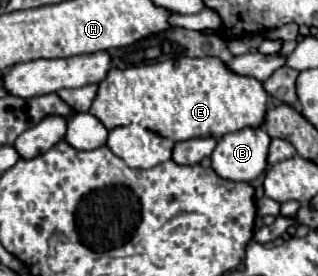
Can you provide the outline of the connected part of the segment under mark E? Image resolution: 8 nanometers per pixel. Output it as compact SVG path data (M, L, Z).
M205 56L205 58L171 58L157 64L145 64L137 68L111 68L109 76L99 84L97 96L89 108L89 114L93 114L107 130L129 126L129 124L141 124L147 130L153 130L165 138L171 138L173 142L189 140L189 138L221 138L223 134L237 132L247 126L259 126L263 124L263 116L267 112L267 92L259 80L253 80L251 76L235 74L227 68L227 64L221 58Z

